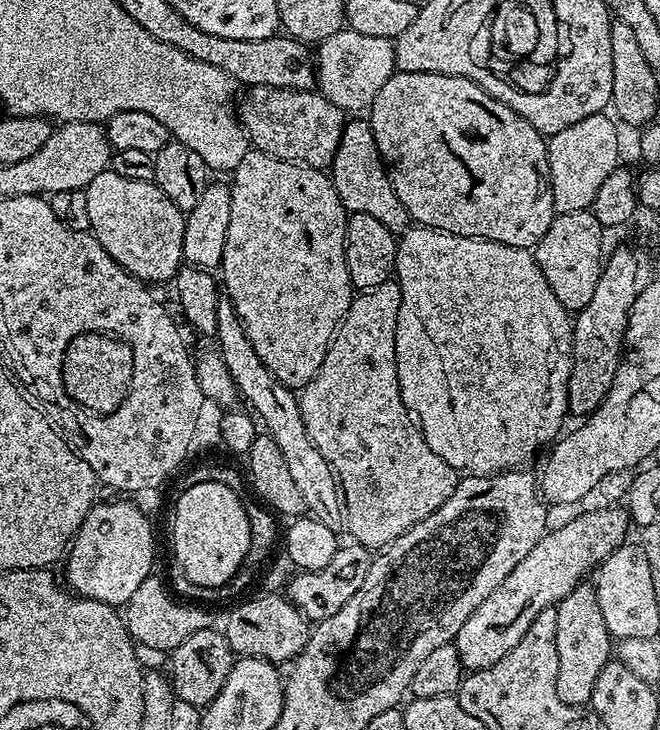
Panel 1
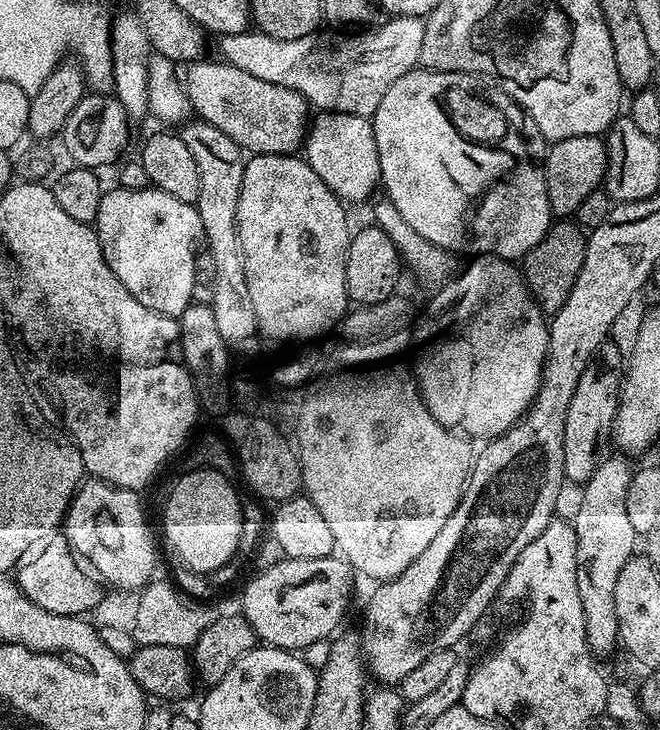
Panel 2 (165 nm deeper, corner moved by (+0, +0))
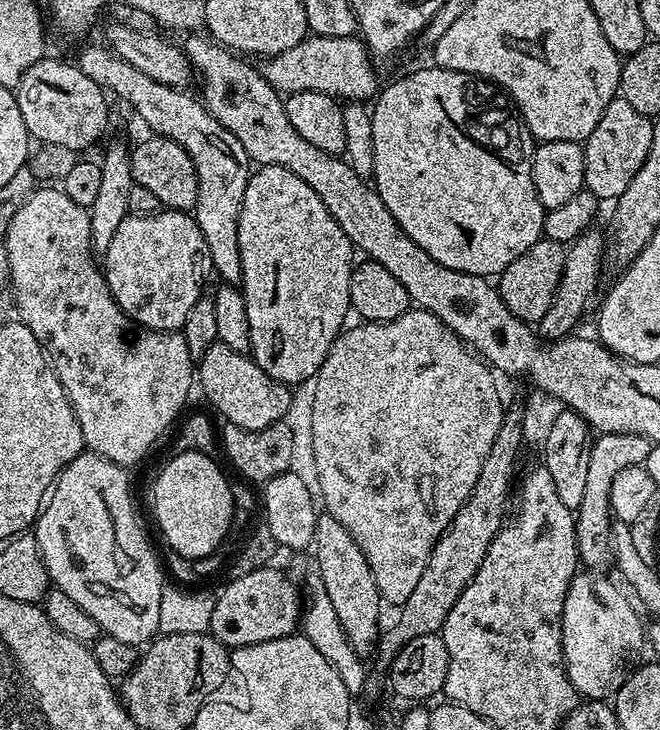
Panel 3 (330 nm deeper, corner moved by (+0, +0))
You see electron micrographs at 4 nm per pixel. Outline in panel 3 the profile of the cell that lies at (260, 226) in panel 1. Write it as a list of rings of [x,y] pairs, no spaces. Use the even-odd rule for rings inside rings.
[[[266,164],[257,167],[248,178],[246,194],[242,198],[242,214],[238,222],[238,250],[242,254],[242,291],[246,302],[246,318],[250,322],[250,342],[252,343],[250,355],[252,359],[262,370],[266,370],[266,374],[270,374],[270,378],[279,380],[282,384],[295,386],[295,384],[302,383],[303,380],[311,381],[322,366],[330,346],[345,327],[344,319],[350,316],[350,282],[354,267],[354,259],[352,260],[354,247],[350,238],[343,233],[342,227],[331,216],[318,194],[314,190],[310,190],[310,186],[306,186],[306,182],[302,182],[302,178],[298,178],[298,174],[290,174],[290,170],[286,170],[282,166]]]

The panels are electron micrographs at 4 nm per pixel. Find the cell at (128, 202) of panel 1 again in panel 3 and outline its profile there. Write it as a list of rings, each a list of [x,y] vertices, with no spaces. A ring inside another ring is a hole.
[[[161,210],[155,212],[152,216],[134,216],[130,214],[124,219],[122,226],[118,226],[118,231],[114,234],[113,241],[110,242],[110,250],[102,254],[102,271],[104,273],[104,281],[110,286],[110,294],[118,302],[120,309],[134,323],[140,324],[144,328],[153,328],[159,332],[174,332],[183,329],[186,316],[190,314],[190,308],[194,306],[194,302],[198,302],[200,296],[205,295],[204,279],[210,276],[212,272],[212,259],[210,258],[210,250],[206,246],[206,238],[202,238],[202,230],[198,230],[198,222],[195,215],[175,210]]]

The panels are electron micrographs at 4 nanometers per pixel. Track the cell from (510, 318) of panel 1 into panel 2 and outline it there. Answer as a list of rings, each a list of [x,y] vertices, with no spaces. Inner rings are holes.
[[[380,198],[380,201],[378,200],[371,205],[371,207],[373,206],[372,216],[376,219],[373,220],[375,227],[382,229],[390,238],[390,242],[394,242],[403,267],[407,271],[409,268],[422,283],[428,284],[429,290],[432,291],[428,296],[428,317],[421,324],[419,321],[418,327],[414,332],[418,344],[420,340],[420,349],[416,352],[416,368],[414,364],[414,379],[425,406],[430,410],[430,414],[434,414],[434,418],[438,418],[438,422],[442,422],[442,426],[459,430],[465,437],[473,438],[472,436],[481,436],[481,441],[487,442],[495,437],[501,436],[503,432],[510,430],[524,417],[525,412],[527,412],[538,394],[538,386],[544,373],[544,359],[548,353],[549,321],[546,319],[545,313],[540,311],[540,306],[532,297],[532,291],[528,289],[528,284],[524,280],[521,269],[513,261],[501,260],[495,254],[476,254],[471,258],[461,258],[457,253],[448,252],[445,248],[434,246],[434,242],[426,242],[426,238],[422,238],[422,234],[417,234],[402,219],[402,214],[398,214],[398,210],[394,210],[394,206],[387,198]]]

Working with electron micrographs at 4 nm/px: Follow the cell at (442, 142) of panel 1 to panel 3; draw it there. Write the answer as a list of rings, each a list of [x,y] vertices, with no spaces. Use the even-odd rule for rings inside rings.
[[[429,66],[429,68],[420,68],[417,72],[410,73],[409,76],[400,76],[397,80],[390,81],[385,88],[383,85],[379,89],[370,111],[374,130],[374,170],[371,179],[374,181],[376,192],[381,196],[387,210],[390,210],[397,220],[398,226],[426,254],[434,258],[434,261],[466,274],[496,278],[506,270],[506,266],[510,266],[510,262],[514,262],[514,258],[526,254],[526,250],[530,250],[530,246],[534,246],[534,242],[542,239],[546,209],[542,206],[542,202],[538,198],[538,190],[534,190],[532,181],[534,137],[507,92],[489,81],[481,80],[478,76]]]

